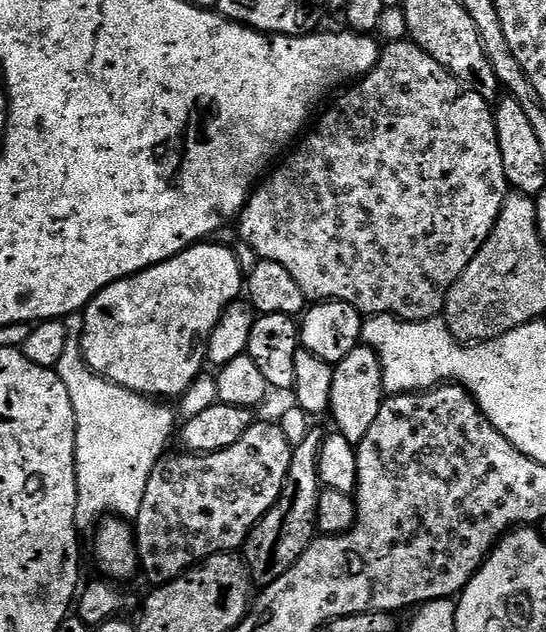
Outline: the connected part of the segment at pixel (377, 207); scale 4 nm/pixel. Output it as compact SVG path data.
M411 41L388 43L387 46L381 50L374 69L370 69L370 73L359 80L358 86L349 86L345 91L348 92L317 121L316 128L314 128L314 123L311 130L287 152L287 155L289 154L288 160L286 160L284 164L281 162L279 166L253 190L252 194L248 196L248 204L240 211L238 220L238 226L240 226L239 242L250 245L250 249L254 249L254 253L260 259L278 261L278 265L282 265L282 269L290 269L290 277L294 277L294 281L298 281L305 300L327 301L337 299L343 303L350 304L354 309L358 309L360 314L365 317L371 317L373 315L394 315L397 319L435 319L443 312L448 290L454 285L454 281L458 281L458 277L464 272L466 265L470 265L470 261L476 256L478 249L482 249L482 245L490 237L494 225L500 220L500 210L504 208L504 201L510 194L510 188L506 181L506 169L502 169L502 149L498 149L498 133L496 132L496 116L494 114L493 104L489 102L489 100L482 98L478 93L469 91L468 88L465 87L463 83L458 82L445 67L438 65L438 61L434 61L434 57L430 57L430 53L426 53L420 46Z

